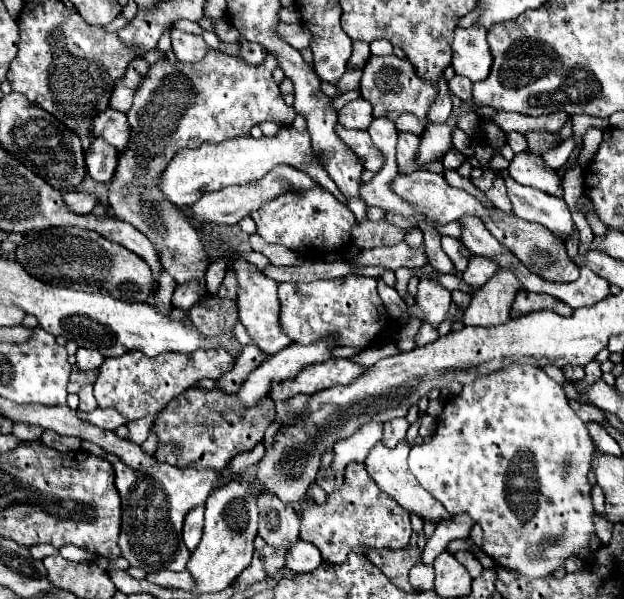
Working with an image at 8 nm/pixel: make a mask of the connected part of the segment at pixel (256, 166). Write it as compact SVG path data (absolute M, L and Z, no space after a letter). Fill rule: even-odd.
M283 126L277 136L239 136L225 140L221 144L203 144L195 150L181 150L167 170L161 174L159 188L165 194L167 200L171 200L177 206L191 206L195 204L203 192L215 192L231 184L247 184L263 178L271 168L279 164L293 166L297 170L303 170L305 164L317 162L321 164L321 158L315 156L311 148L309 132L297 132L293 126Z

